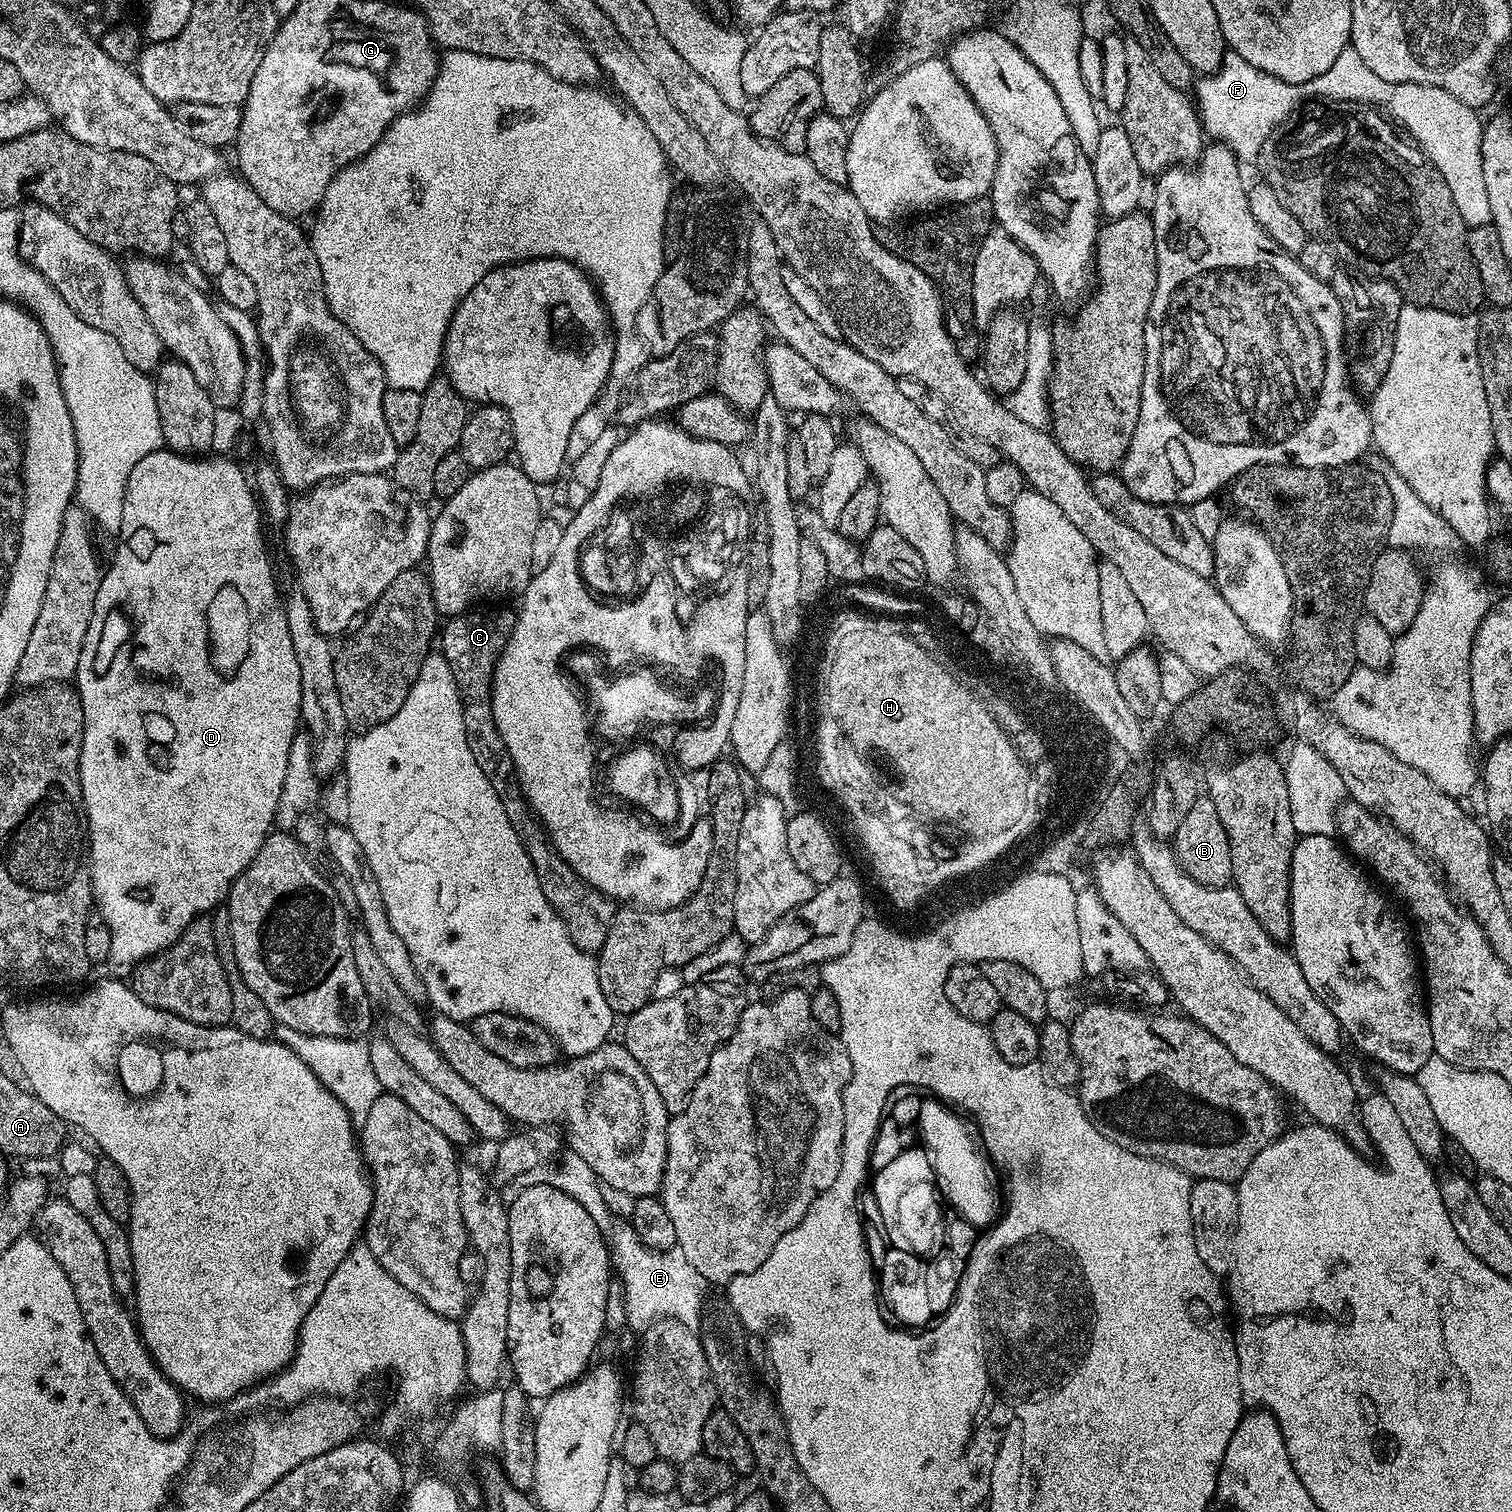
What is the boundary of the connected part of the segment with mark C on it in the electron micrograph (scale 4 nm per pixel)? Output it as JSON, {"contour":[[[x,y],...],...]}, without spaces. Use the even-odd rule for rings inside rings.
{"contour":[[[484,606],[479,610],[463,612],[461,616],[453,616],[443,625],[438,636],[438,648],[450,662],[450,670],[454,674],[454,682],[460,691],[460,700],[464,703],[462,718],[466,722],[466,742],[470,742],[470,754],[474,754],[474,762],[482,766],[482,774],[490,778],[494,790],[504,801],[506,818],[515,824],[520,833],[520,841],[528,852],[530,862],[536,871],[538,882],[558,918],[566,926],[570,934],[570,942],[578,946],[578,950],[589,954],[599,954],[606,942],[606,934],[610,934],[612,919],[618,908],[609,896],[604,896],[594,886],[590,886],[579,874],[560,857],[558,850],[539,820],[524,799],[519,783],[514,779],[512,759],[502,742],[502,734],[498,734],[498,726],[494,726],[492,713],[492,675],[496,669],[498,658],[510,638],[516,625],[516,612],[508,606]]]}

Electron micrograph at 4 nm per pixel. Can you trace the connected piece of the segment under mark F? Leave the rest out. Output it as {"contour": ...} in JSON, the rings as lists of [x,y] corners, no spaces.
{"contour":[[[1351,46],[1346,50],[1342,50],[1342,54],[1338,54],[1338,59],[1335,60],[1334,66],[1330,66],[1330,70],[1326,70],[1326,74],[1322,74],[1305,84],[1282,82],[1278,78],[1274,78],[1270,74],[1250,66],[1250,62],[1242,59],[1237,52],[1228,50],[1225,51],[1224,60],[1220,63],[1220,68],[1216,72],[1205,75],[1195,81],[1195,92],[1194,103],[1198,109],[1200,122],[1205,133],[1212,134],[1212,132],[1217,132],[1220,135],[1217,137],[1227,144],[1228,149],[1235,154],[1236,159],[1244,166],[1248,166],[1248,164],[1255,165],[1260,159],[1262,142],[1266,142],[1268,135],[1293,110],[1299,109],[1301,105],[1311,101],[1313,98],[1350,100],[1359,102],[1364,106],[1381,106],[1380,104],[1385,104],[1389,112],[1387,112],[1387,115],[1401,129],[1404,127],[1409,132],[1407,135],[1419,145],[1429,162],[1446,178],[1446,186],[1450,186],[1450,194],[1454,194],[1454,206],[1458,206],[1458,214],[1462,214],[1465,224],[1469,228],[1473,228],[1474,226],[1492,223],[1490,198],[1486,194],[1486,174],[1482,170],[1484,159],[1480,153],[1485,121],[1476,117],[1479,116],[1477,109],[1466,106],[1457,96],[1442,90],[1438,86],[1386,82],[1386,78],[1378,78],[1378,74],[1374,74],[1374,70],[1370,70],[1370,66],[1366,66],[1366,62],[1362,62],[1361,56],[1358,55],[1358,50],[1354,50]]]}

